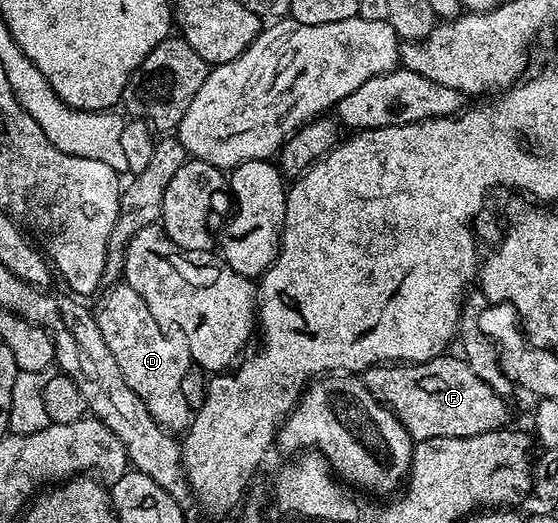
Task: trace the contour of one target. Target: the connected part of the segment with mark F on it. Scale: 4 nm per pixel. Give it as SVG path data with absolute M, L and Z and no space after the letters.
M442 355L433 357L430 361L416 363L382 363L372 369L364 370L363 380L367 391L376 401L381 402L405 424L405 430L414 442L440 437L470 437L486 433L492 429L500 429L506 424L509 409L506 398L500 397L487 383L479 379L468 363L460 356Z

